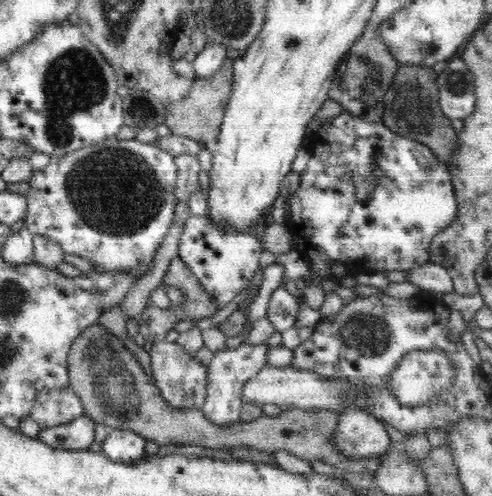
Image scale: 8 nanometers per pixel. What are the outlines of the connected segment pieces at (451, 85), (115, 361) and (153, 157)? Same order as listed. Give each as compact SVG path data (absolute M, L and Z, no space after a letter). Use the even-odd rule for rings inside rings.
M458 56L437 76L439 106L450 120L464 120L476 108L475 83L465 61Z
M101 325L90 326L76 337L68 354L69 386L79 396L87 417L108 429L131 430L158 445L196 445L202 448L238 448L248 446L264 452L286 450L304 460L328 462L336 470L376 472L383 456L369 459L348 459L336 451L334 430L339 413L332 410L290 408L279 415L262 415L250 422L238 421L229 425L212 423L202 409L176 408L164 401L158 387L150 382L137 358L123 342Z
M108 137L98 144L62 156L52 155L44 170L34 171L26 192L27 211L24 226L32 234L49 238L62 247L64 254L82 256L94 263L94 271L115 273L130 271L138 282L151 268L153 258L163 243L175 218L177 190L175 158L154 142Z

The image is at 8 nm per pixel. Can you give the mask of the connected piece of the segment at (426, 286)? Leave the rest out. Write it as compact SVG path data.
M428 262L410 269L408 276L406 281L415 284L420 292L433 292L435 295L441 296L454 290L452 277L444 265Z

